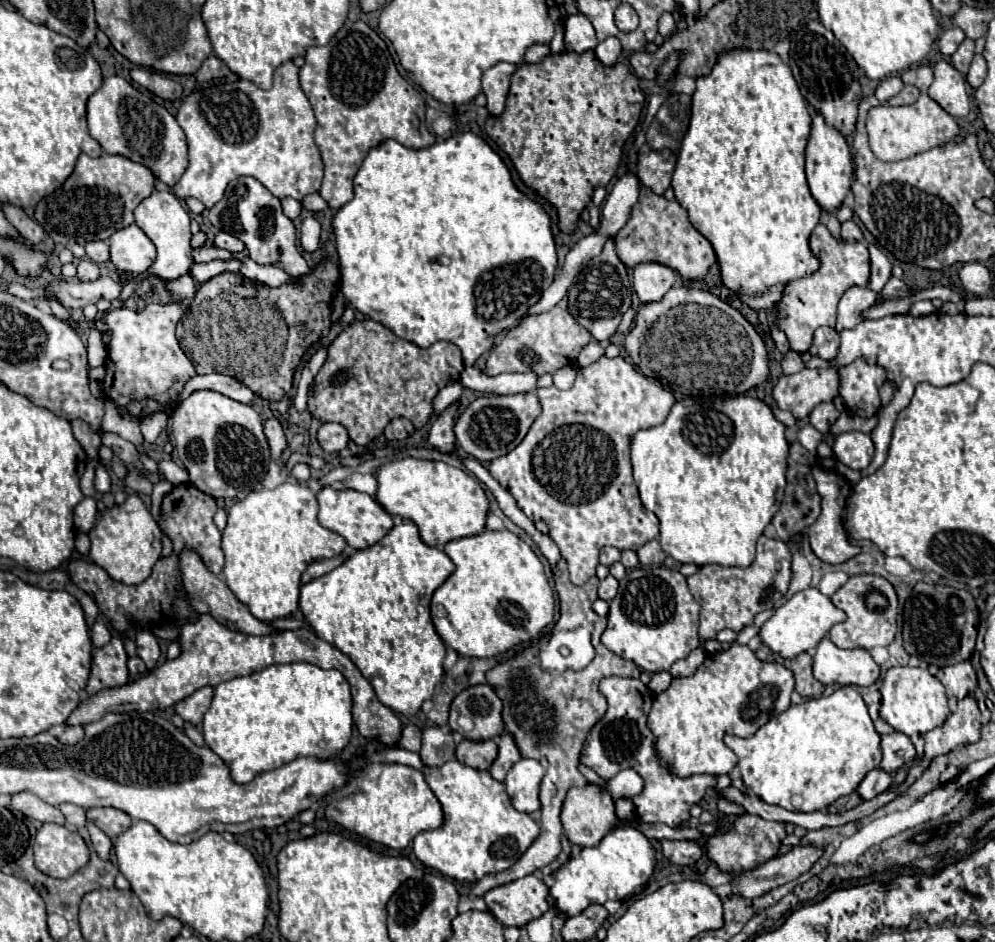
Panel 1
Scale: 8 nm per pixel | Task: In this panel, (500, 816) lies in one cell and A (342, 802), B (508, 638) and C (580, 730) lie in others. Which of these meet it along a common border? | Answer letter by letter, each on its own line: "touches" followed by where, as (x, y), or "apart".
A: touches (440, 805)
B: apart
C: touches (515, 861)

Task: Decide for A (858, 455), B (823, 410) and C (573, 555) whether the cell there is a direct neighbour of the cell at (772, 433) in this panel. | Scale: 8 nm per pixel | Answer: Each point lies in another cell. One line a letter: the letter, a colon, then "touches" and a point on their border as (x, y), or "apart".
A: apart
B: apart
C: touches (637, 487)

